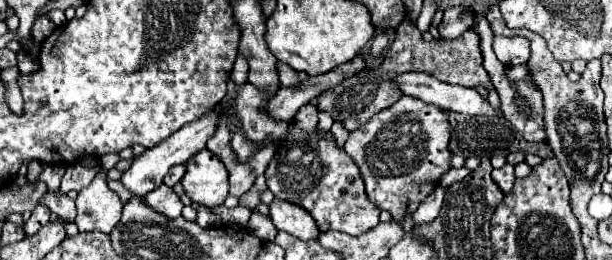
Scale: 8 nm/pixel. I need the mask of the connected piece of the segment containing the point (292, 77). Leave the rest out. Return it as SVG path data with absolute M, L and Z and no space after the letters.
M278 61L276 67L278 67L278 77L280 77L280 85L282 87L298 87L298 85L302 85L302 83L308 81L308 75L306 73L296 71L296 69L288 67L282 61Z

